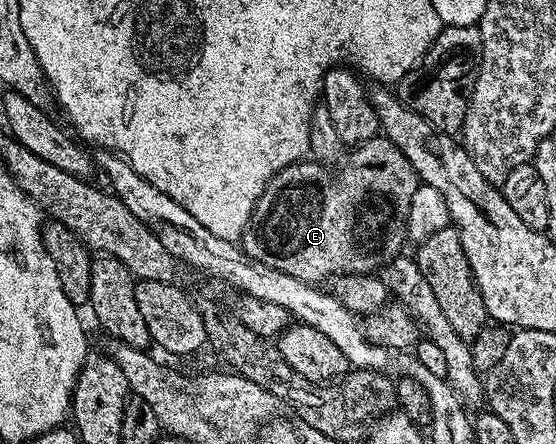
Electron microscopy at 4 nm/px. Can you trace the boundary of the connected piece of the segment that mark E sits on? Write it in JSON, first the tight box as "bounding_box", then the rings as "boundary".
{"bounding_box":[241,134,421,285],"boundary":[[[382,134],[374,136],[372,140],[366,140],[364,144],[358,145],[352,152],[355,153],[351,157],[348,155],[342,161],[342,164],[344,163],[343,169],[336,176],[331,173],[332,169],[328,165],[318,163],[310,158],[304,158],[297,164],[285,166],[269,181],[261,194],[261,198],[257,198],[255,209],[251,215],[251,223],[247,225],[247,231],[242,233],[241,236],[241,247],[251,260],[261,262],[273,270],[279,270],[281,274],[291,274],[293,278],[299,278],[301,282],[306,284],[318,285],[323,282],[319,280],[325,279],[326,276],[334,278],[378,273],[390,260],[394,260],[404,251],[403,240],[408,239],[407,213],[411,210],[413,194],[419,189],[421,183],[419,175],[415,173],[413,166],[409,166],[409,158],[405,158],[405,154],[401,154],[401,150],[397,150],[397,146],[393,146],[393,142],[389,142],[387,137]]]}

